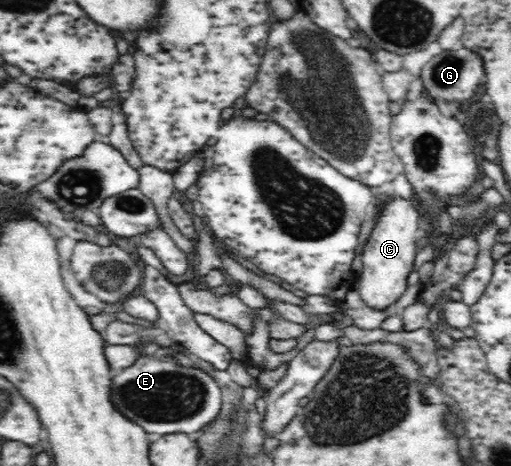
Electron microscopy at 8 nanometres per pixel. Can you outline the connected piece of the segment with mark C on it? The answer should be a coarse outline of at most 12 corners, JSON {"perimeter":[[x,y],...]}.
{"perimeter":[[391,195],[371,209],[359,250],[367,305],[399,299],[417,255],[421,215]]}

